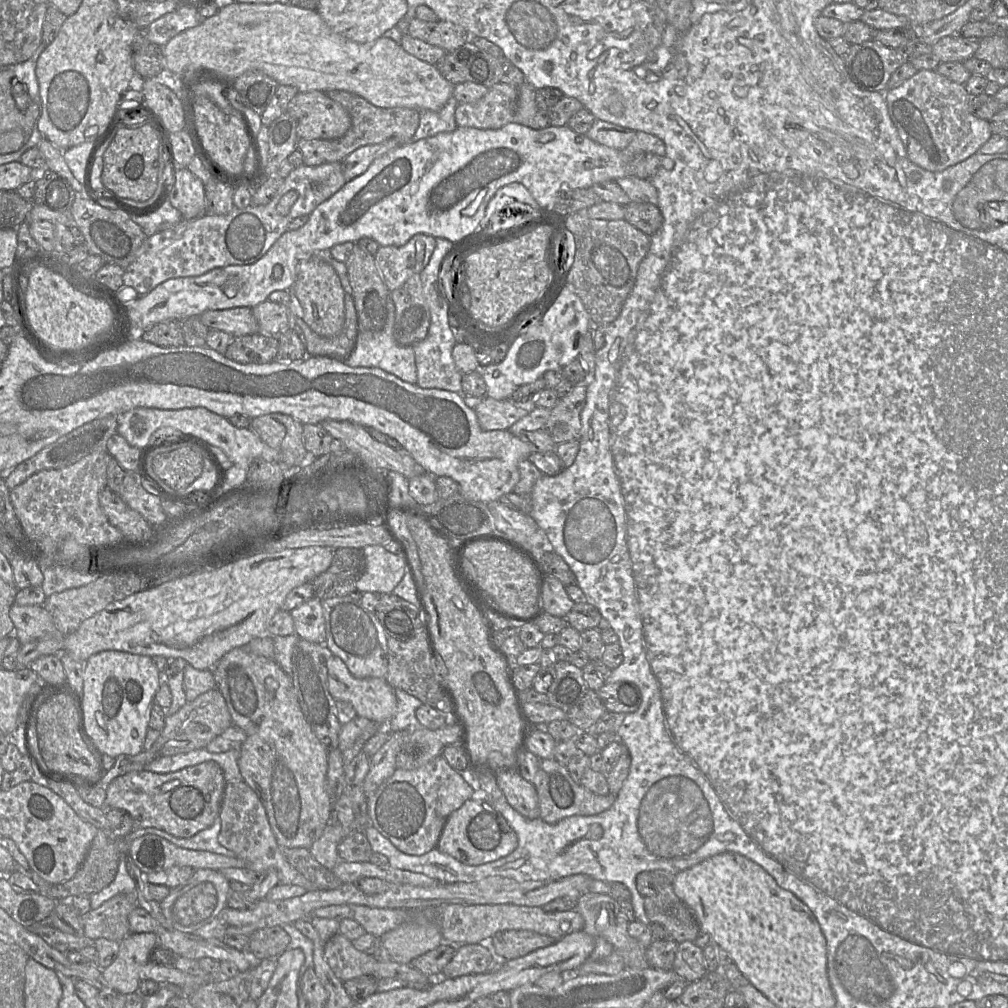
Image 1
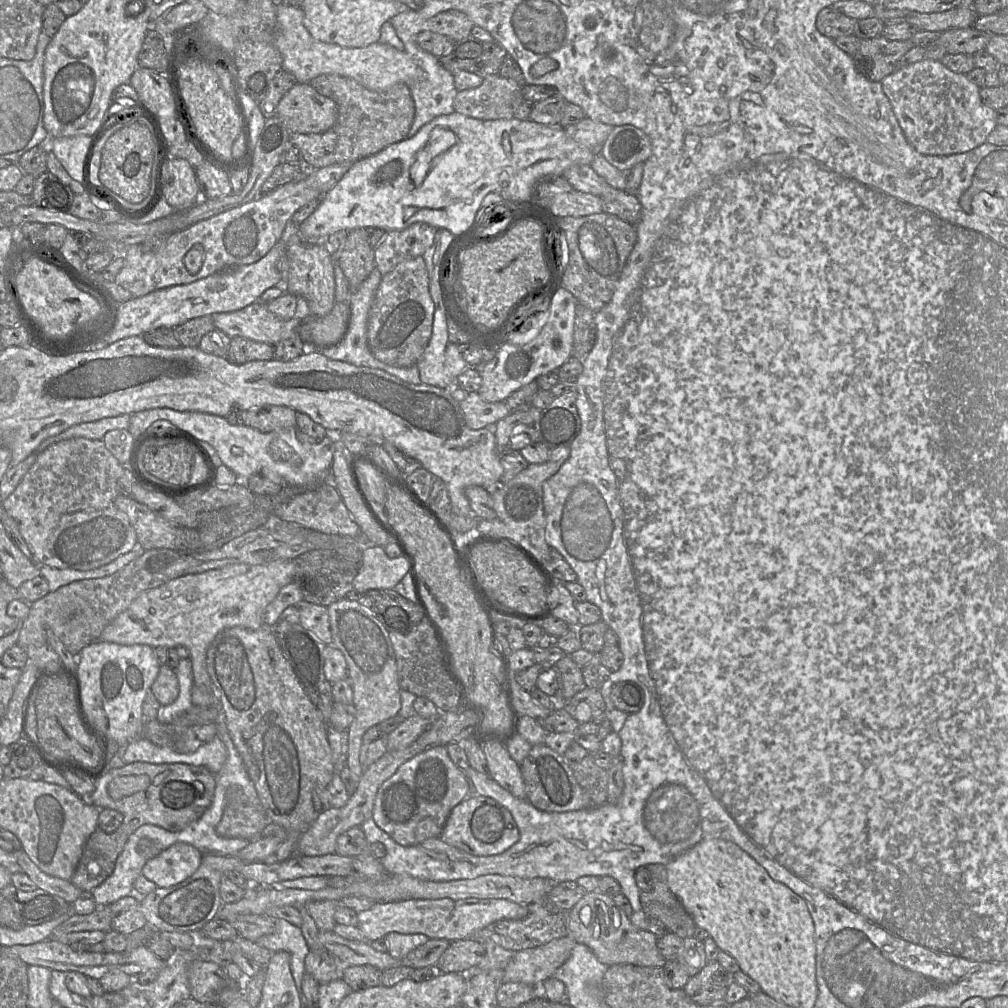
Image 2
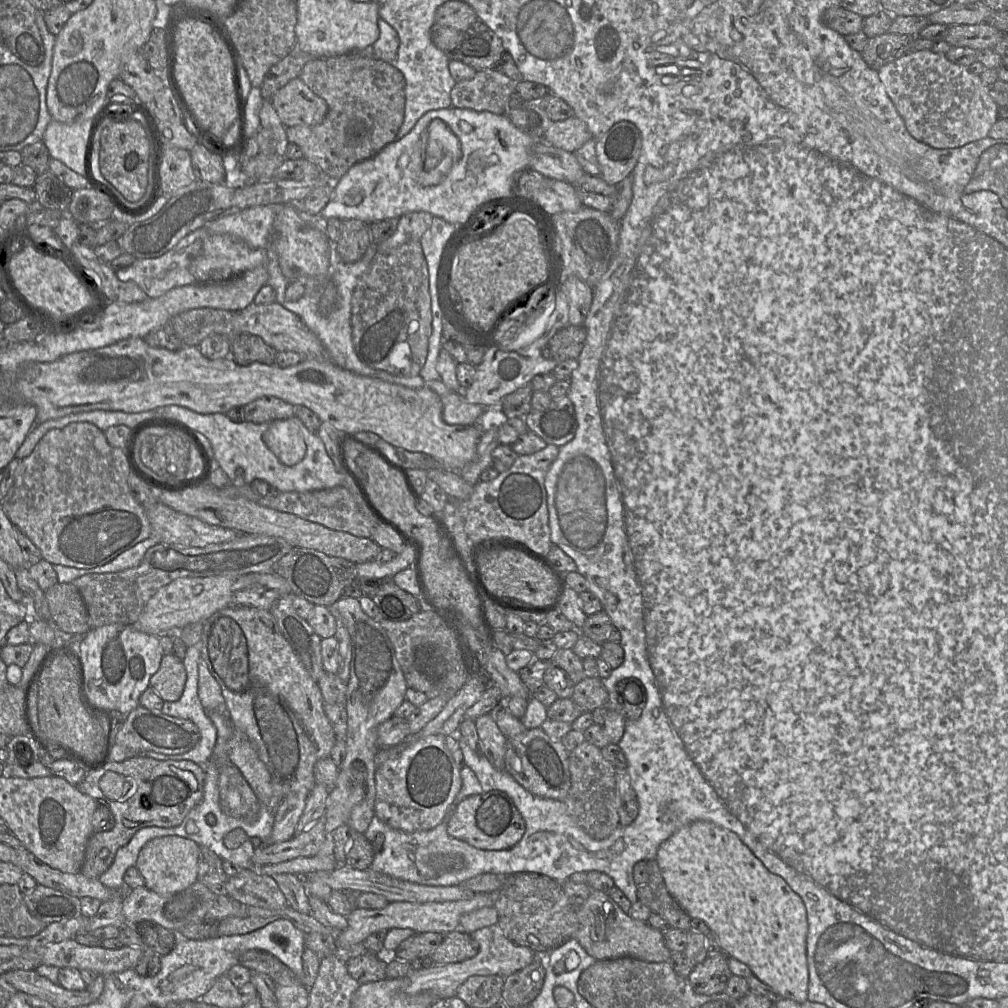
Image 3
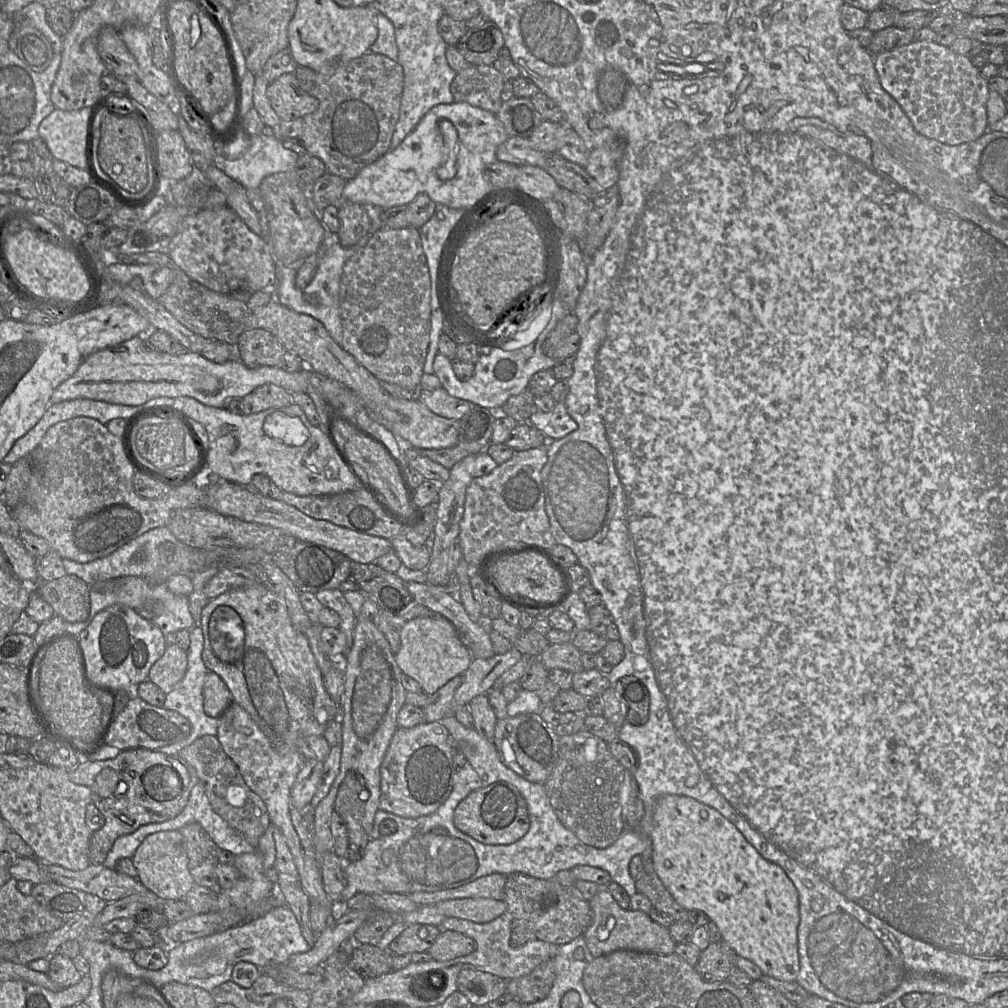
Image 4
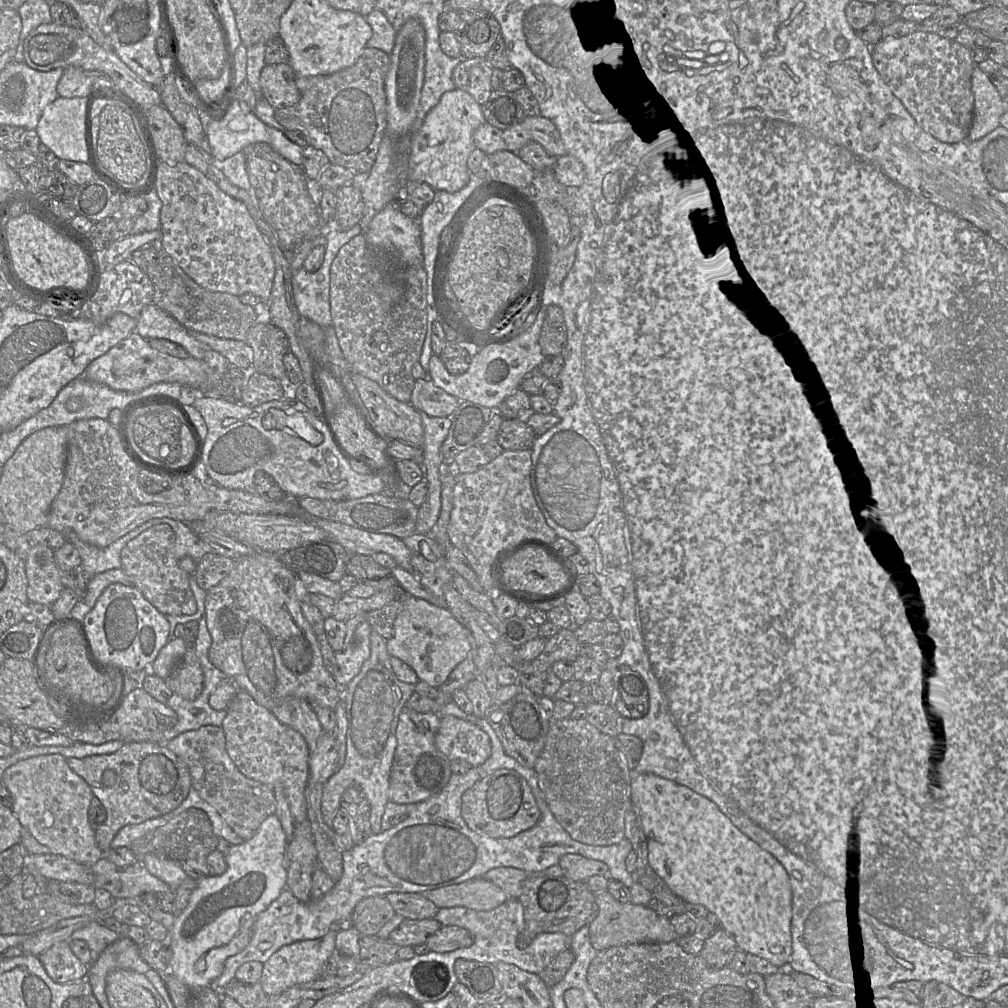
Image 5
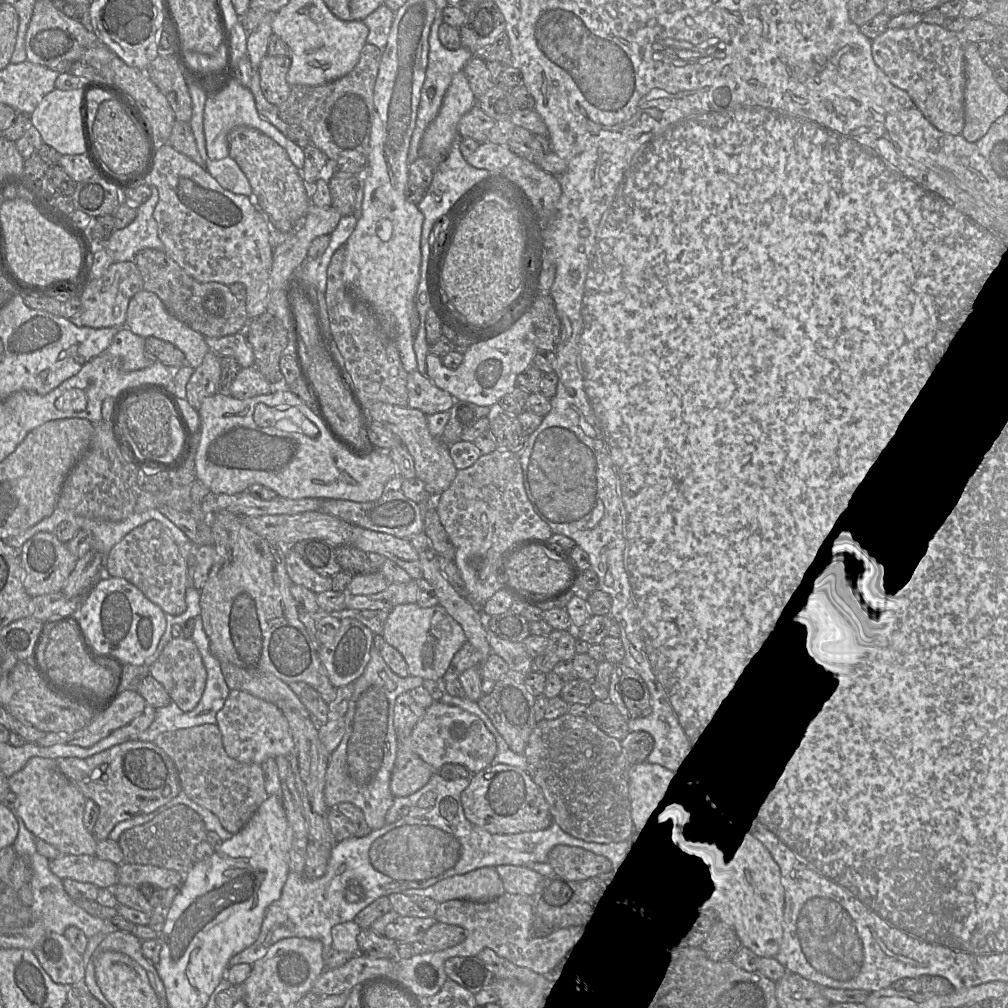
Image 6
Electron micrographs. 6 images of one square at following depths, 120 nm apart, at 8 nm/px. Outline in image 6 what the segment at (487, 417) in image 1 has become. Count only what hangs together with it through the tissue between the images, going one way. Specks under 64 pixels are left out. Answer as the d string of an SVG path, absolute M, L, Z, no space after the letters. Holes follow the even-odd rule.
M418 369L408 373L407 393L408 406L422 411L425 415L449 411L453 406L452 395L438 388Z

